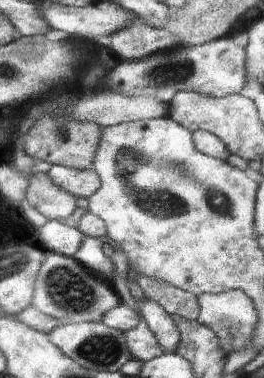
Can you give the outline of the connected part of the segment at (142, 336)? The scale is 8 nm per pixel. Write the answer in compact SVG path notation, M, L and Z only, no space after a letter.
M139 314L137 326L123 333L127 348L133 359L153 360L164 353L163 346L157 342L157 338L151 332L151 329L145 324L144 318Z

